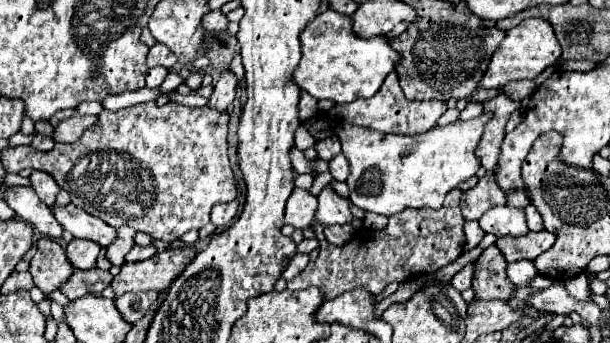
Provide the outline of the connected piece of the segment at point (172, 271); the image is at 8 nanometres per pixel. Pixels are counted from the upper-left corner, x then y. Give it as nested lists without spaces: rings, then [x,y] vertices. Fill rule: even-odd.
[[[177,248],[177,250],[165,250],[161,254],[155,254],[153,258],[145,262],[133,262],[123,264],[119,276],[113,280],[111,288],[117,296],[125,292],[141,292],[141,290],[167,290],[169,284],[193,262],[197,256],[195,248]]]

